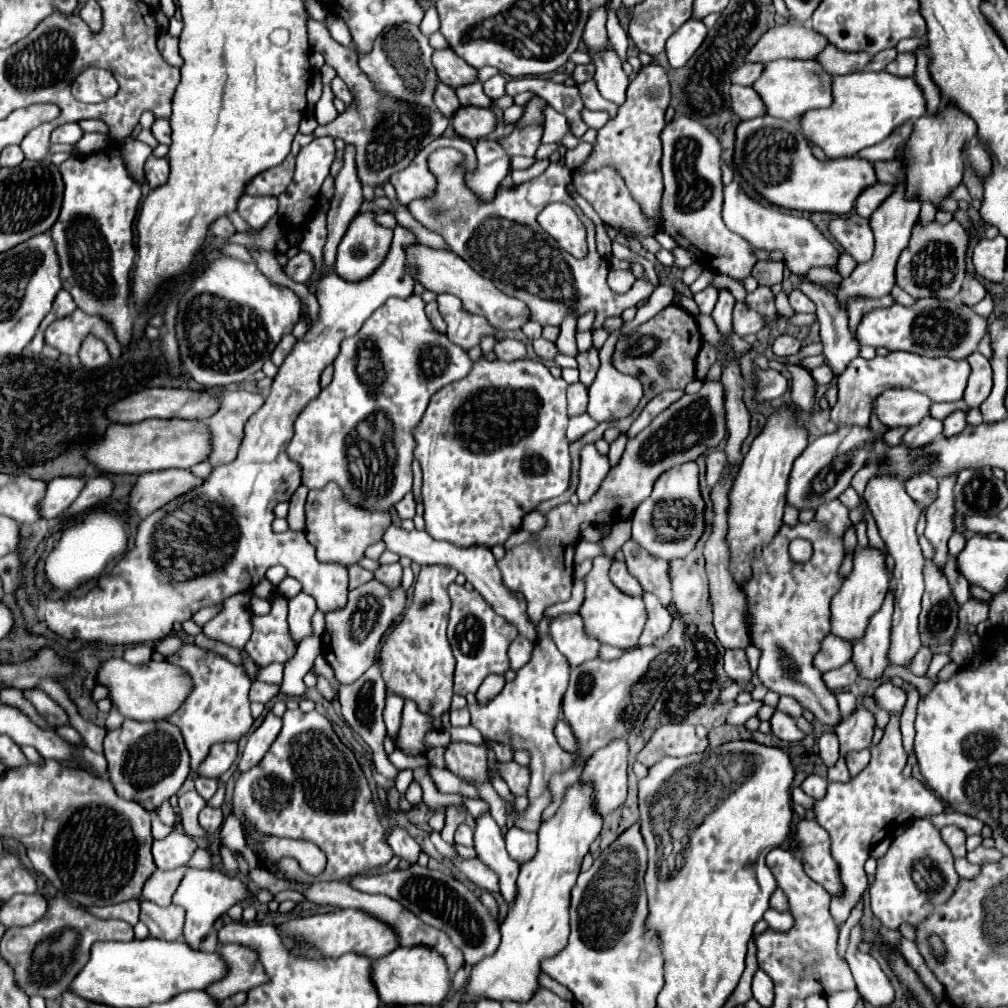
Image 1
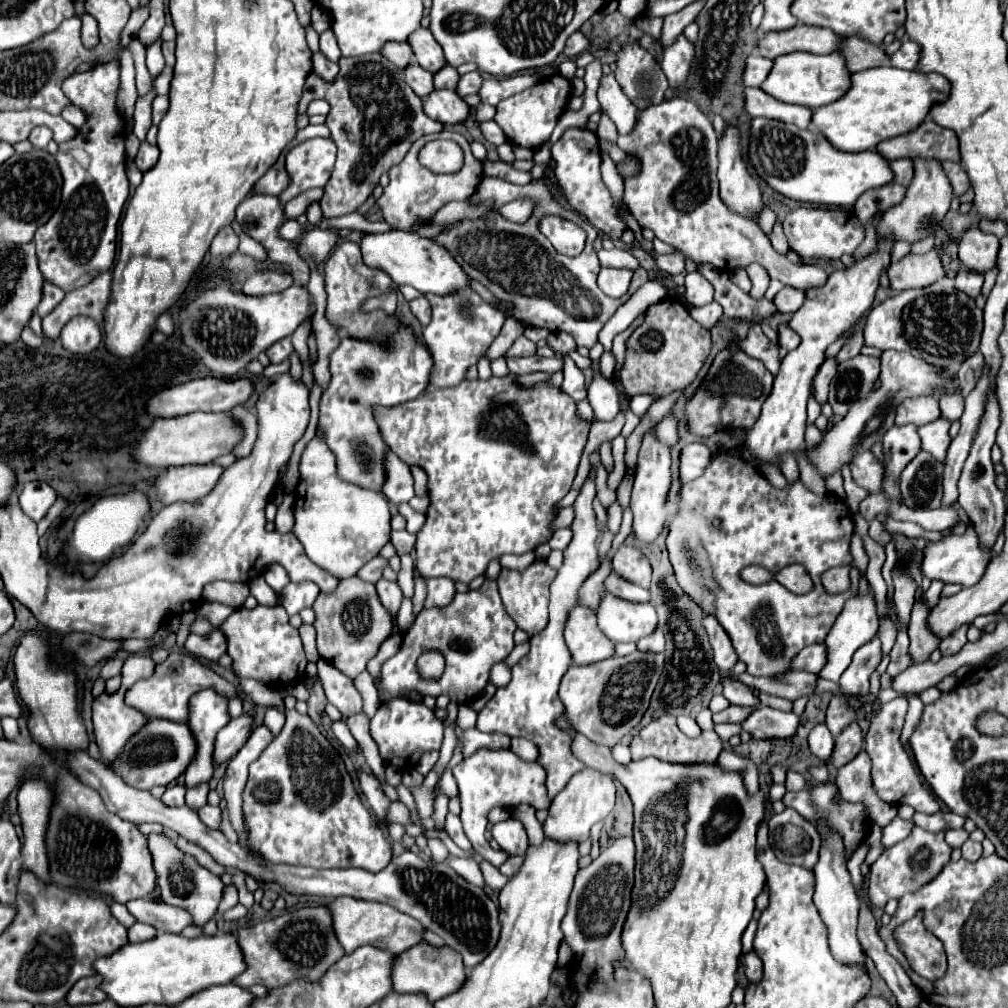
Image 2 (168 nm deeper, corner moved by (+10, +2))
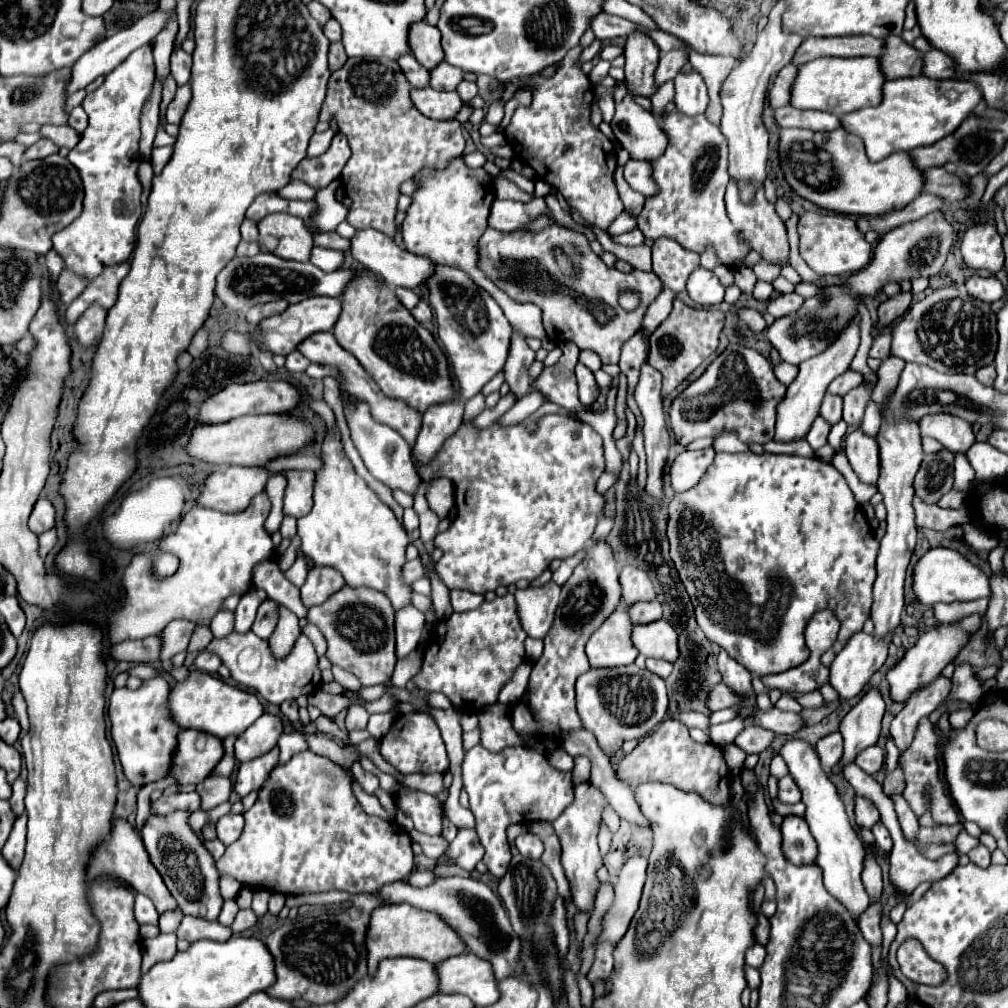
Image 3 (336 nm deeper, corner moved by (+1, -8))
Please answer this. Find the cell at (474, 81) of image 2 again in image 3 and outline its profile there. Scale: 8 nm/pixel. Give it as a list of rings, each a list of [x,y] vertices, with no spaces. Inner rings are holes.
[[[464,80],[464,82],[458,84],[458,90],[456,90],[456,92],[458,92],[458,96],[462,98],[462,102],[468,102],[470,98],[474,98],[474,96],[478,94],[478,86],[476,86],[474,82],[466,82],[466,80]]]

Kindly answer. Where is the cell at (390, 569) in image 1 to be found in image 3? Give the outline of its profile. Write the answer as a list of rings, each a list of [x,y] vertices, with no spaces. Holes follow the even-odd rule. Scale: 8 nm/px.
[[[414,606],[396,610],[396,658],[406,658],[412,650],[418,648],[426,618]]]

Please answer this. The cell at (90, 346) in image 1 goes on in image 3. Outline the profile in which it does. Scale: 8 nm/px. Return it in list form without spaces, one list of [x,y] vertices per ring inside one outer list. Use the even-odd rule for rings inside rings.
[[[90,306],[90,310],[86,310],[86,314],[82,314],[82,318],[78,318],[78,322],[74,324],[74,332],[82,346],[90,346],[94,340],[98,340],[102,336],[106,314],[108,314],[106,308]]]

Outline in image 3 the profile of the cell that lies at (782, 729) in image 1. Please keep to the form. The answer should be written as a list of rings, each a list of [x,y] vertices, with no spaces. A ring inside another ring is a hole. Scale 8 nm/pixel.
[[[746,726],[734,740],[738,748],[742,748],[746,754],[760,754],[770,746],[774,740],[774,732],[760,728],[760,726]]]

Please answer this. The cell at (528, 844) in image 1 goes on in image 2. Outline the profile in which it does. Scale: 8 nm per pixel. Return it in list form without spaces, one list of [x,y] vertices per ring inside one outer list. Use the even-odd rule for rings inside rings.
[[[509,818],[509,820],[503,820],[499,824],[493,826],[493,838],[497,840],[497,844],[509,854],[509,856],[523,856],[527,846],[529,846],[529,840],[527,840],[527,832],[521,824],[521,820],[515,820],[515,818]]]

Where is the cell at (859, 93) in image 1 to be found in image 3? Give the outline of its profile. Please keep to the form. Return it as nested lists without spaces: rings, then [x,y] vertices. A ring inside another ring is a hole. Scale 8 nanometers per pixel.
[[[920,74],[914,78],[888,80],[884,84],[882,104],[844,114],[842,126],[860,136],[864,140],[868,158],[878,162],[894,152],[914,150],[946,138],[976,110],[980,102],[982,92],[970,80],[934,80]],[[944,92],[958,92],[958,98],[952,100]]]

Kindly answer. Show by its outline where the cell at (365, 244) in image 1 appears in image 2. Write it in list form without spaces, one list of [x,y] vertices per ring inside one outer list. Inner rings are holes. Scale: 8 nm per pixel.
[[[343,240],[339,242],[331,256],[325,262],[325,290],[327,290],[327,318],[333,326],[339,326],[341,332],[347,332],[349,336],[357,338],[371,338],[371,340],[385,340],[393,332],[393,320],[385,316],[383,310],[375,310],[369,314],[359,312],[359,304],[369,298],[377,296],[381,292],[387,292],[391,288],[393,280],[381,272],[381,268],[369,268],[361,260],[361,248],[357,242]]]

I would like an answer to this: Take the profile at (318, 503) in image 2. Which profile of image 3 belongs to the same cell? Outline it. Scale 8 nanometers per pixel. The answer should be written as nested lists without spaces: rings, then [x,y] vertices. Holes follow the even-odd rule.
[[[328,434],[322,442],[322,462],[324,466],[316,472],[316,486],[314,486],[314,508],[308,516],[298,520],[298,536],[300,536],[300,549],[308,558],[312,558],[314,566],[332,566],[340,570],[346,584],[350,588],[368,586],[386,594],[396,610],[406,608],[412,604],[412,586],[402,582],[402,566],[406,564],[406,546],[408,534],[396,520],[394,512],[380,502],[380,498],[366,486],[366,482],[354,472],[350,460],[344,456],[340,434]]]

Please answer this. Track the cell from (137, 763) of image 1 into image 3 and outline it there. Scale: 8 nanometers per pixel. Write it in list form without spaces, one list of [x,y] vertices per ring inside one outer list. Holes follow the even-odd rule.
[[[180,730],[178,742],[170,774],[174,774],[180,784],[202,782],[224,756],[222,740],[200,730]]]

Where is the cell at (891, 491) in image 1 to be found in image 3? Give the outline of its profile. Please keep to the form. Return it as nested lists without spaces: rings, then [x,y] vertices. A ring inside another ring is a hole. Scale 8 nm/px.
[[[854,430],[844,438],[844,452],[862,482],[874,484],[878,480],[880,460],[878,460],[878,444],[874,438],[866,436],[862,430]]]

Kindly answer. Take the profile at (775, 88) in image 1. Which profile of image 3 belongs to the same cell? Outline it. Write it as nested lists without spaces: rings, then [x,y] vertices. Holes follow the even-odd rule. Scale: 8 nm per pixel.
[[[818,58],[798,68],[798,78],[792,86],[792,106],[844,116],[880,104],[884,82],[886,78],[880,68],[880,58]]]

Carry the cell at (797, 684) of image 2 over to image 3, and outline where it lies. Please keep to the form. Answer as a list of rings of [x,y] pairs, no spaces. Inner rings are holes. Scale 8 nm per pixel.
[[[718,684],[714,686],[714,690],[710,690],[710,698],[708,698],[708,710],[710,712],[716,712],[716,710],[722,710],[722,708],[732,708],[732,706],[738,706],[742,698],[738,698],[726,684]]]

